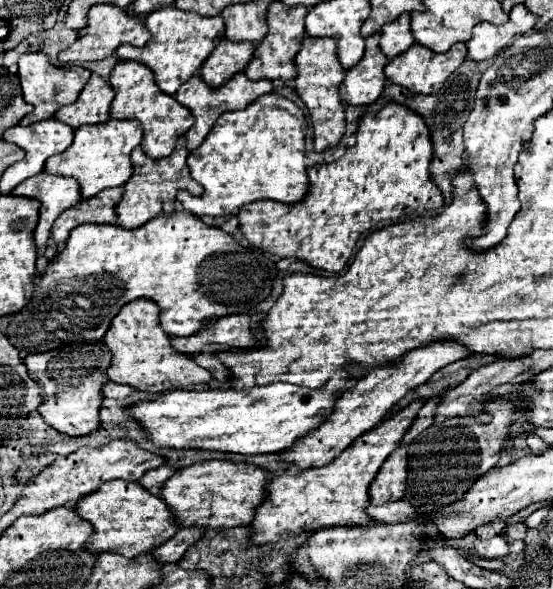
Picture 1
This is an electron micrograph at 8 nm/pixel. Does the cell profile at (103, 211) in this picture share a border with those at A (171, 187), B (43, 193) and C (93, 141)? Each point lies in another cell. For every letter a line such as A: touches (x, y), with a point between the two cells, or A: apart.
A: touches (117, 204)
B: touches (61, 213)
C: touches (101, 190)

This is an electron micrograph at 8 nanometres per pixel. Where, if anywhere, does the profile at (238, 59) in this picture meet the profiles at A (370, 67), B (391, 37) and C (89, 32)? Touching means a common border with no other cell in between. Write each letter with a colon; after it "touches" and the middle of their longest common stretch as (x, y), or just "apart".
A: apart
B: apart
C: apart

